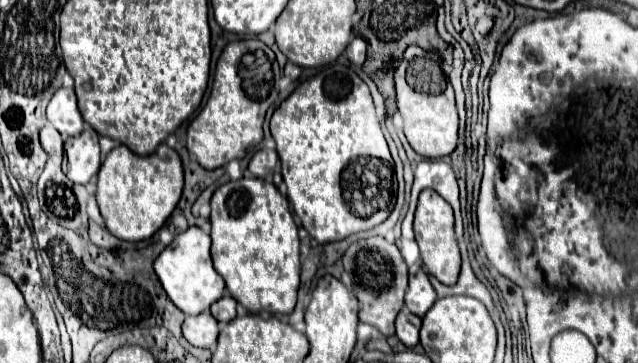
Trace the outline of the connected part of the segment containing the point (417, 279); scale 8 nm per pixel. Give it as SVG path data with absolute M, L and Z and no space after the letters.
M420 259L408 267L408 273L410 273L410 287L406 291L406 307L414 315L424 317L426 311L436 301L436 291L430 285L428 273L424 271L424 263Z

